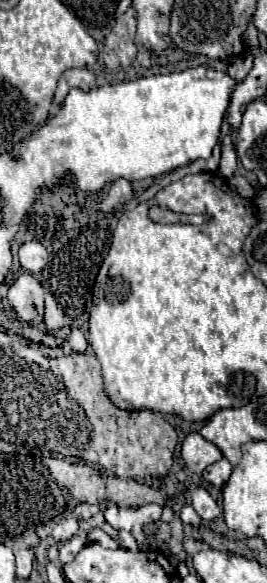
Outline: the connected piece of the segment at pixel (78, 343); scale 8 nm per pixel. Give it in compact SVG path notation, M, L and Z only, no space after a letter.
M73 329L71 331L71 337L69 337L69 345L73 351L77 353L83 353L87 349L87 341L85 341L85 335L79 331L79 329Z

